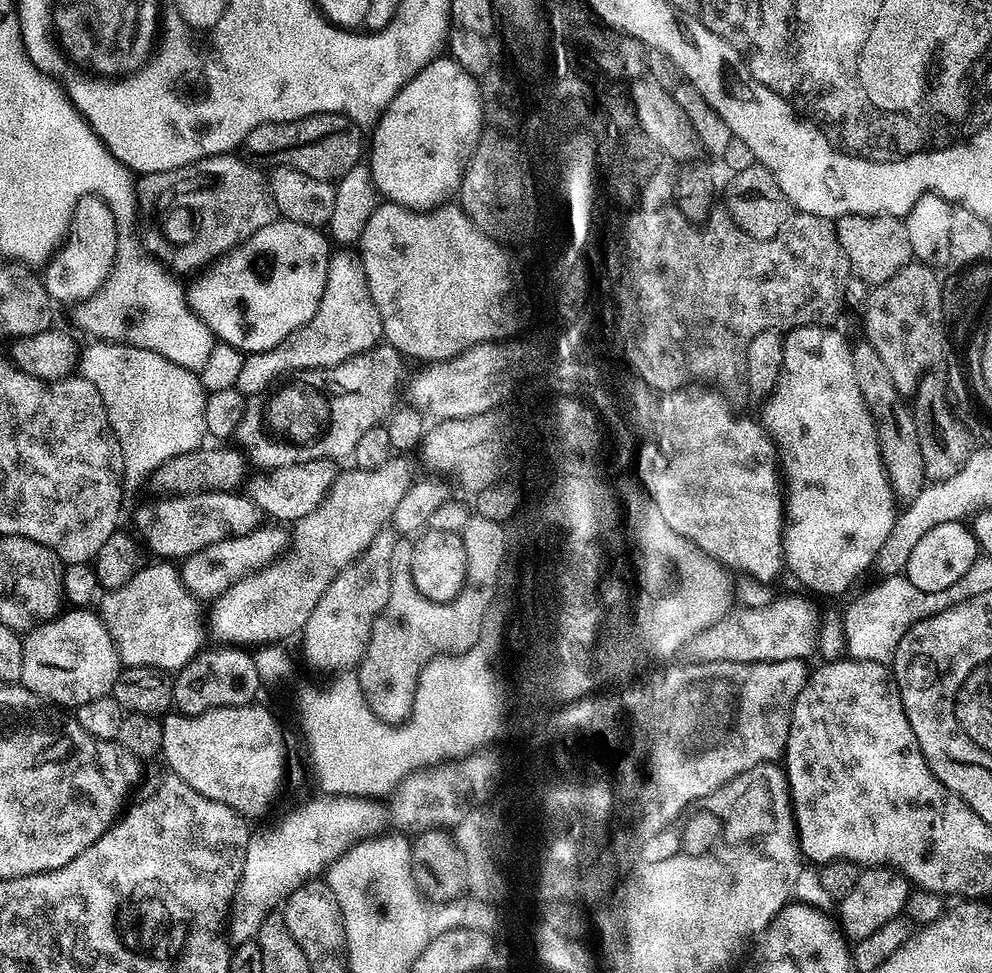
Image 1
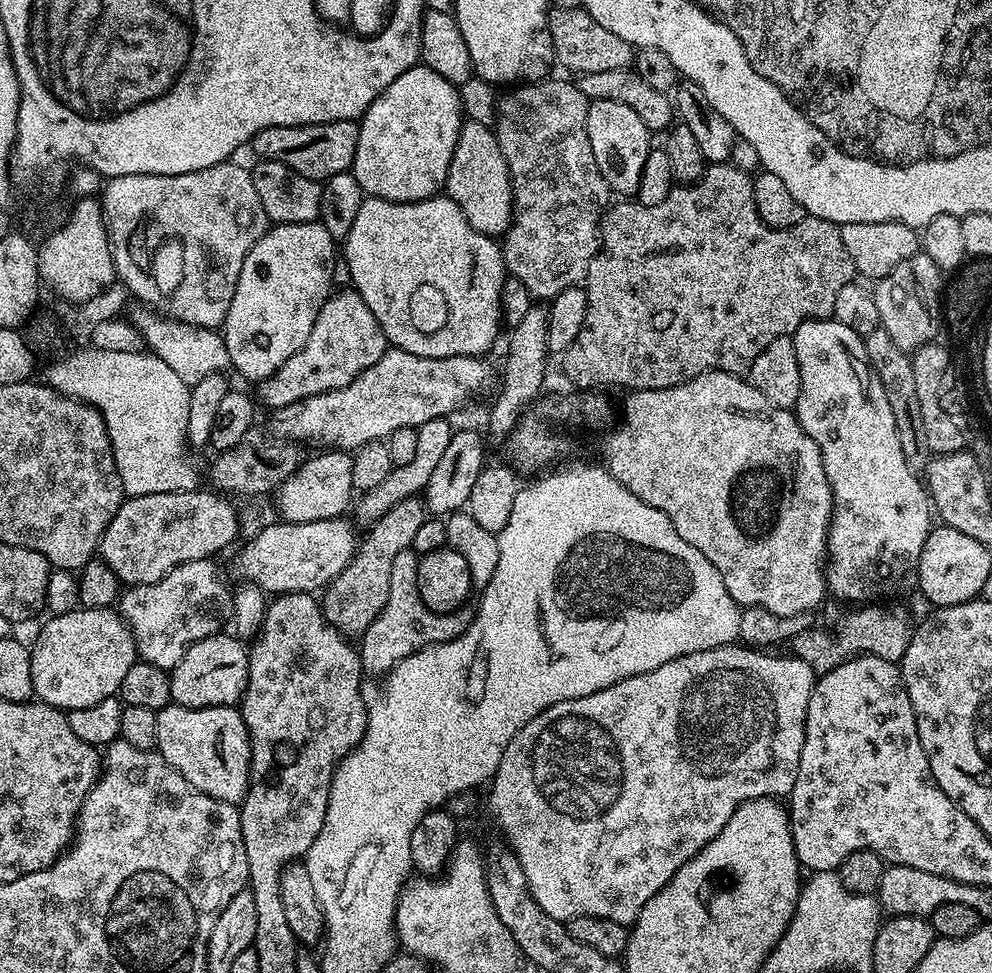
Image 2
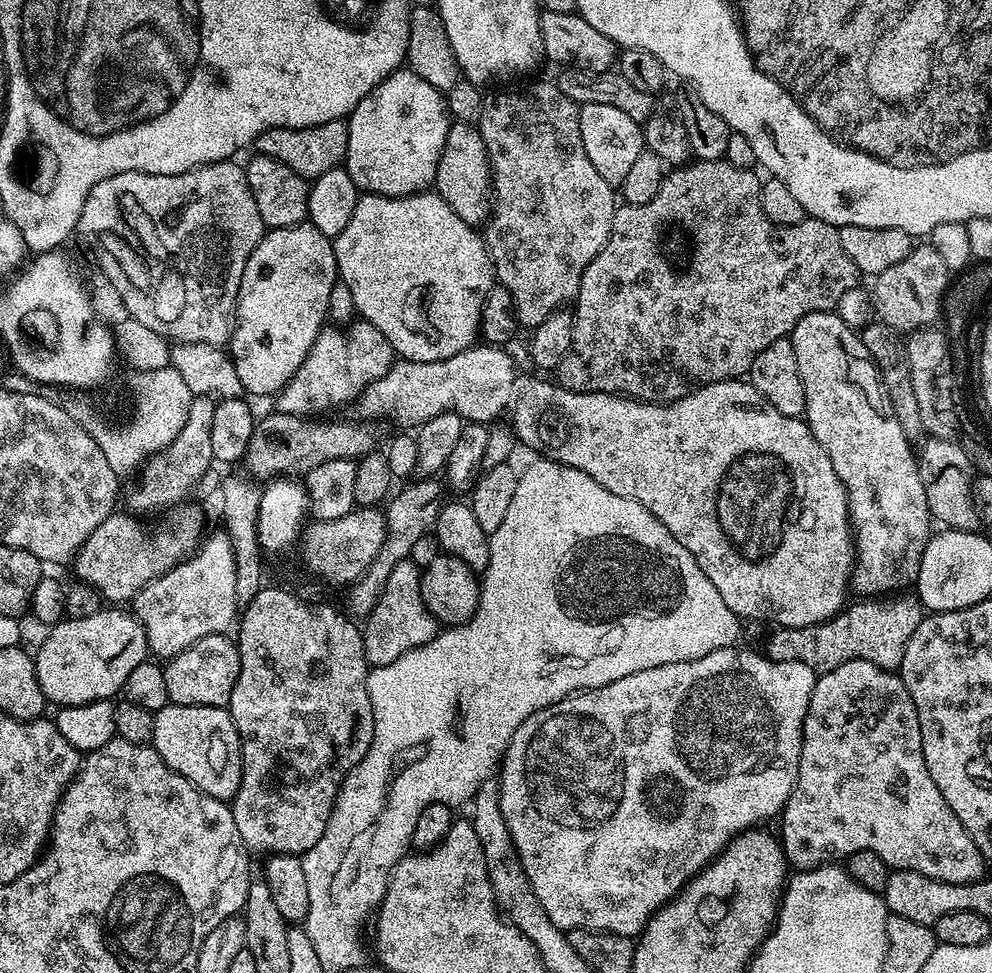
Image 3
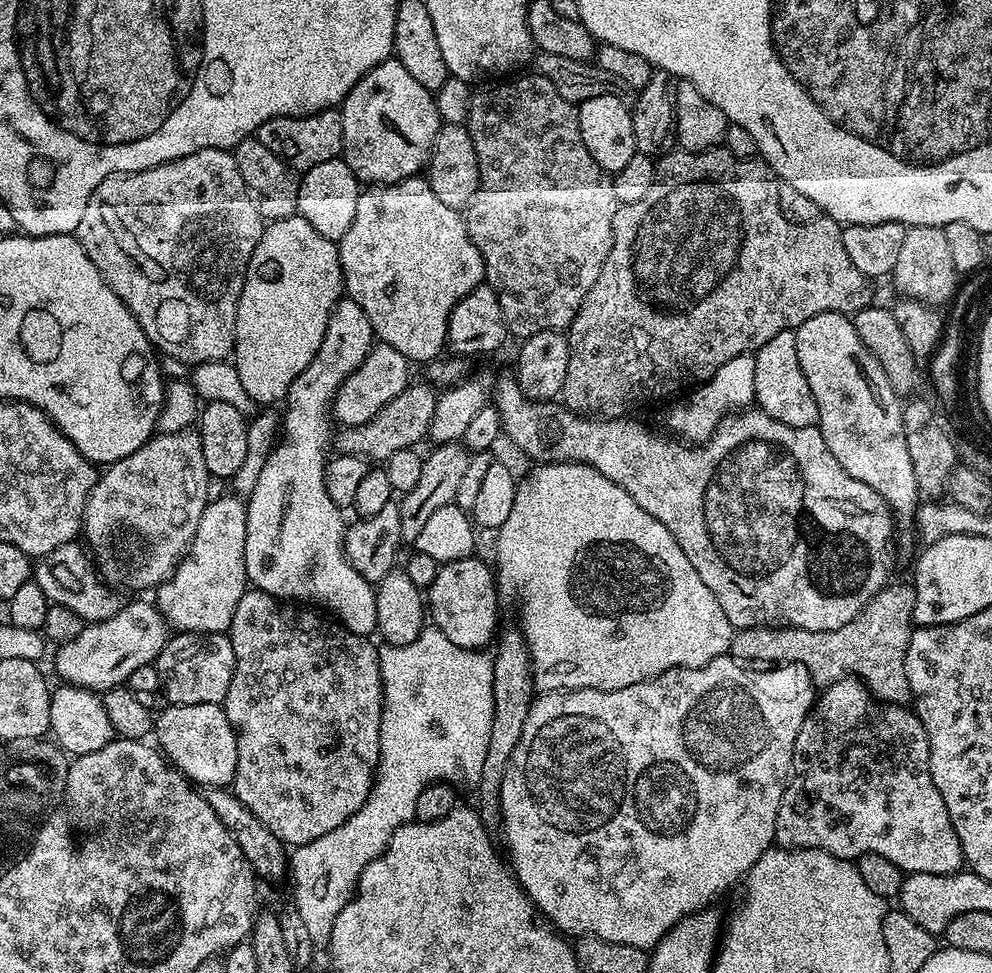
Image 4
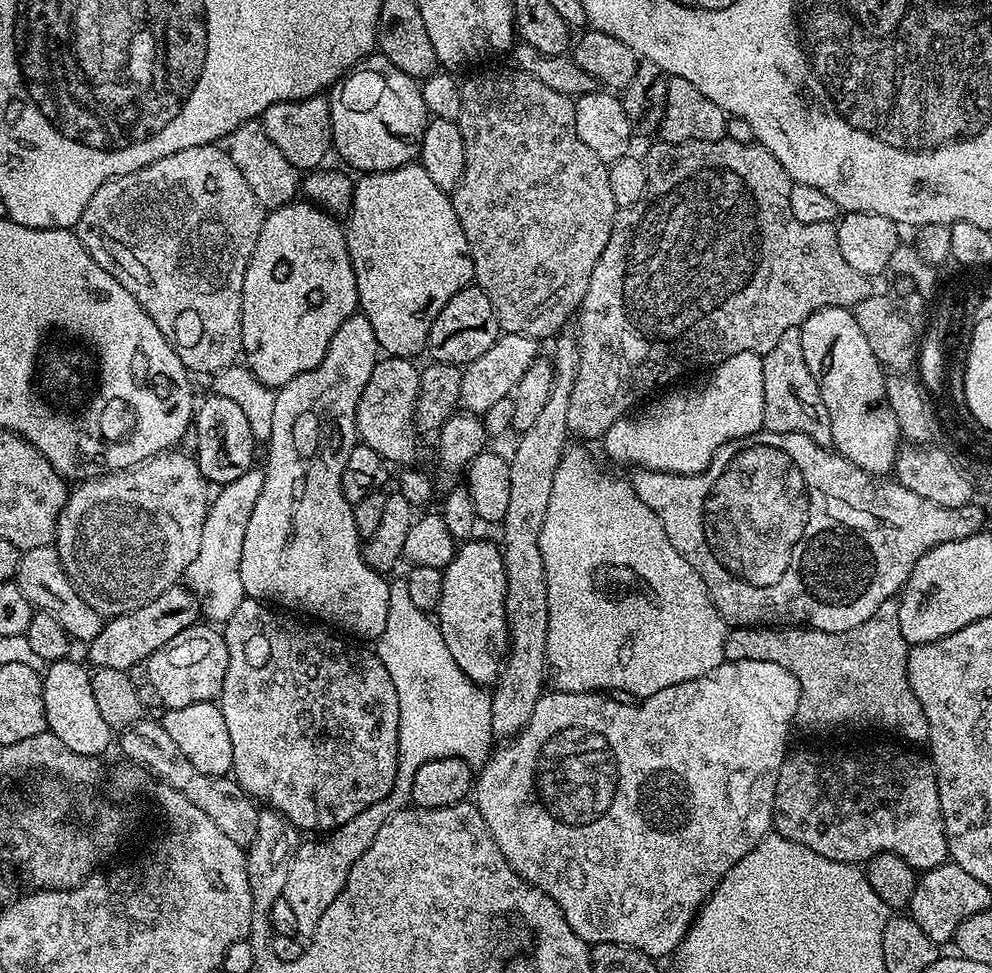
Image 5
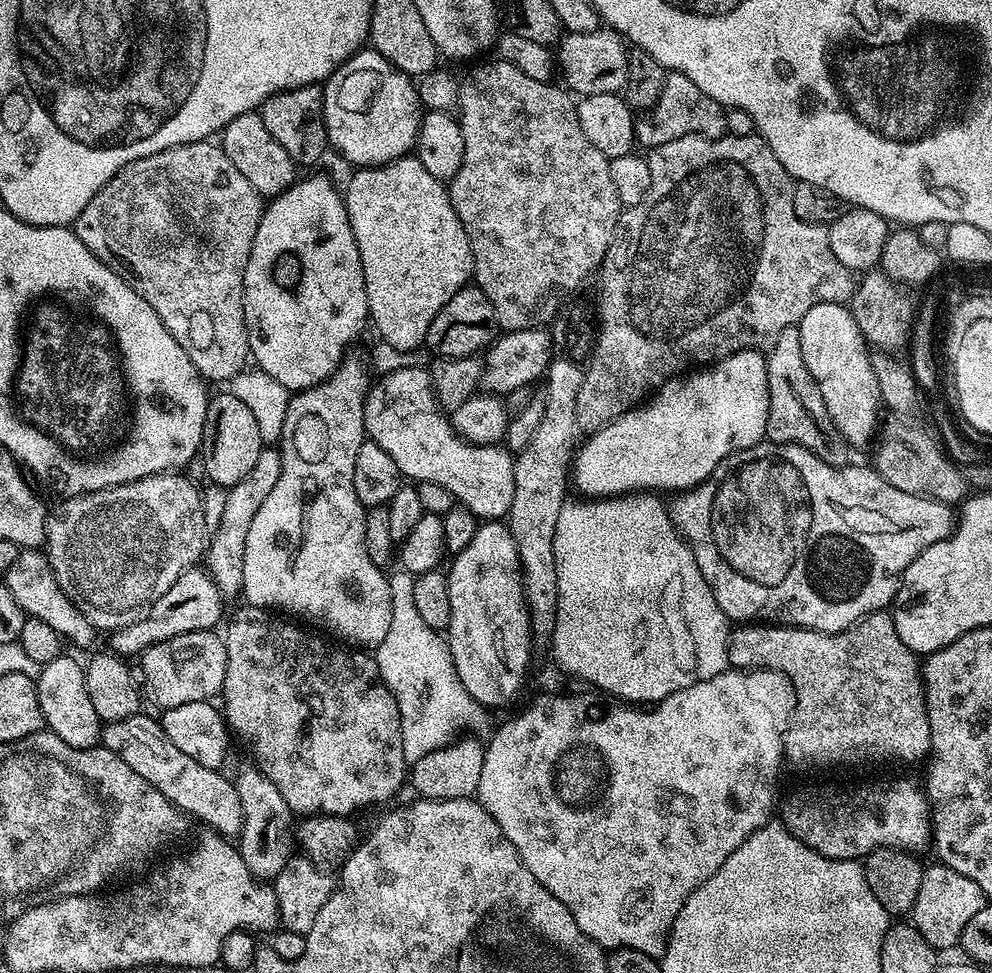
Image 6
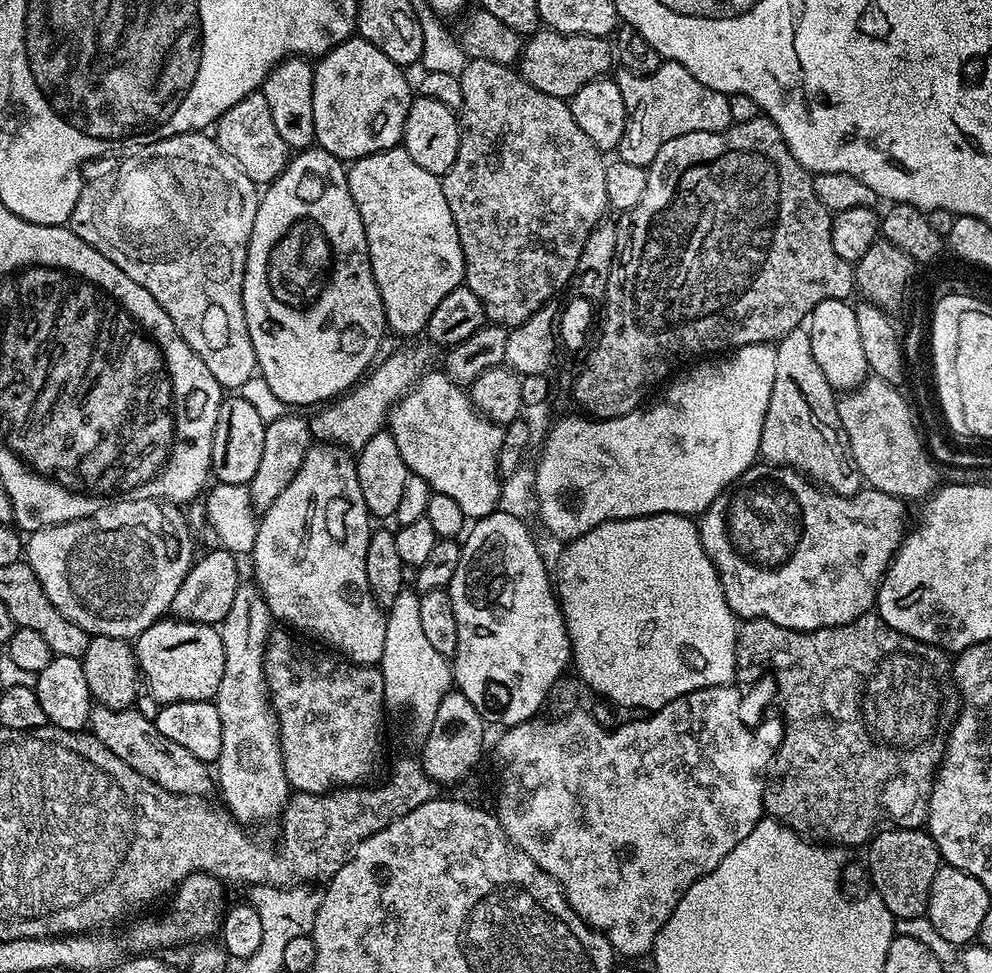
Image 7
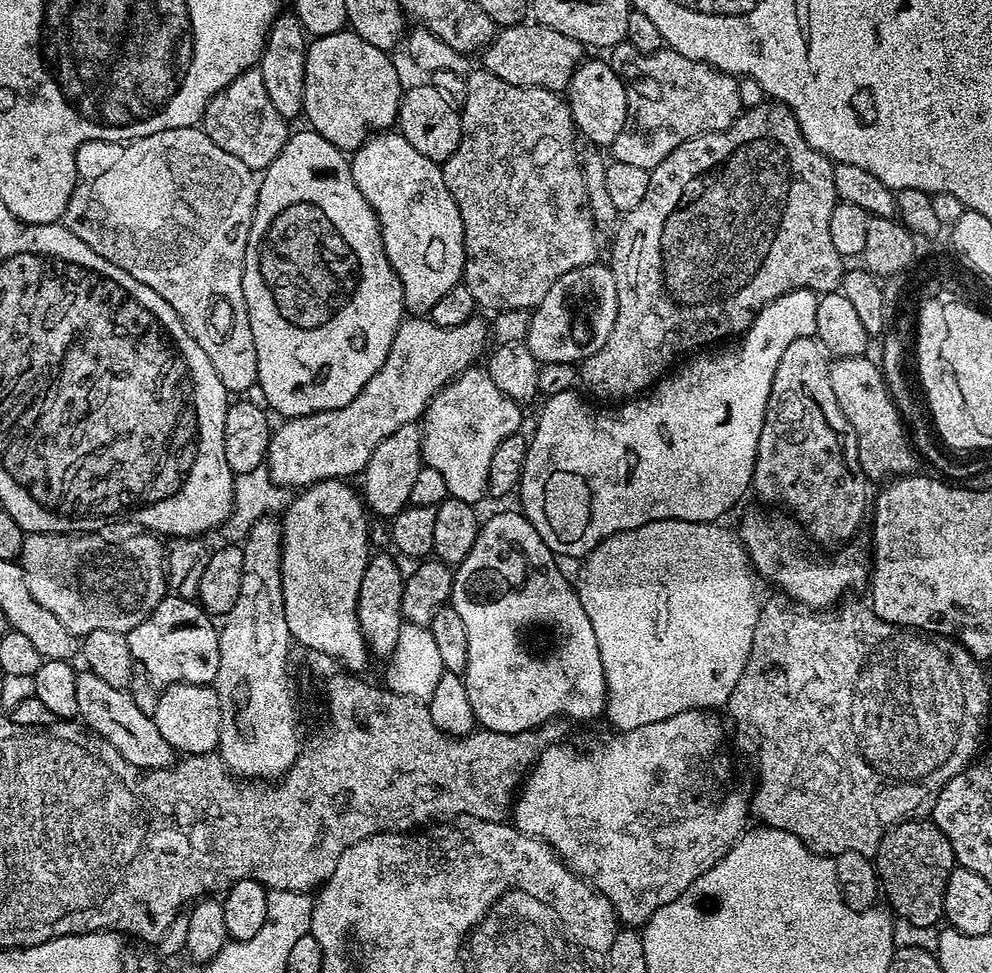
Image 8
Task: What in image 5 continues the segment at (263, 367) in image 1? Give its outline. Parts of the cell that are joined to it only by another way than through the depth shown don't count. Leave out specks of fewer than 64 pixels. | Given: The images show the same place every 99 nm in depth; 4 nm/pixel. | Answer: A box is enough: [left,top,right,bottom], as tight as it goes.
[356,355,420,466]

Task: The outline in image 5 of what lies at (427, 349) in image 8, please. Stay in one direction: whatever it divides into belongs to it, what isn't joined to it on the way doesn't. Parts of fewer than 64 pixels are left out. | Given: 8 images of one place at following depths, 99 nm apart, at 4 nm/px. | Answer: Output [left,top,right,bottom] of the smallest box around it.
[186,466,263,622]

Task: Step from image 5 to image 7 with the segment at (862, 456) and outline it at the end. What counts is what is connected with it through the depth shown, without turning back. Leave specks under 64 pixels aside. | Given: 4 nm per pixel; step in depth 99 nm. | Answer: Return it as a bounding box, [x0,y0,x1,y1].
[806,300,870,394]

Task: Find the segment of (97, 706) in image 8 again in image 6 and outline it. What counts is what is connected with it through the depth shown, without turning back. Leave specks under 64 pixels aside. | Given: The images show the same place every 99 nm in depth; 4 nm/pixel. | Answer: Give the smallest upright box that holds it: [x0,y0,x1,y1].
[102,714,244,838]

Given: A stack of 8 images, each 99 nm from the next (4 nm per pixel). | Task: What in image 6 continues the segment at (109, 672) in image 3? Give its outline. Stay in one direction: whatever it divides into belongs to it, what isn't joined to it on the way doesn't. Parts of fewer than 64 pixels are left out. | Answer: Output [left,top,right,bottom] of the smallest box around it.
[111,566,225,658]

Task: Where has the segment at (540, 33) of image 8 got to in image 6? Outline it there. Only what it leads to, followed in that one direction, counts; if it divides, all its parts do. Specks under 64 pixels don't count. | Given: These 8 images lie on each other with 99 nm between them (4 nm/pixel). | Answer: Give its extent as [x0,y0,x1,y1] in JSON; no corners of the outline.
[554,26,628,98]

